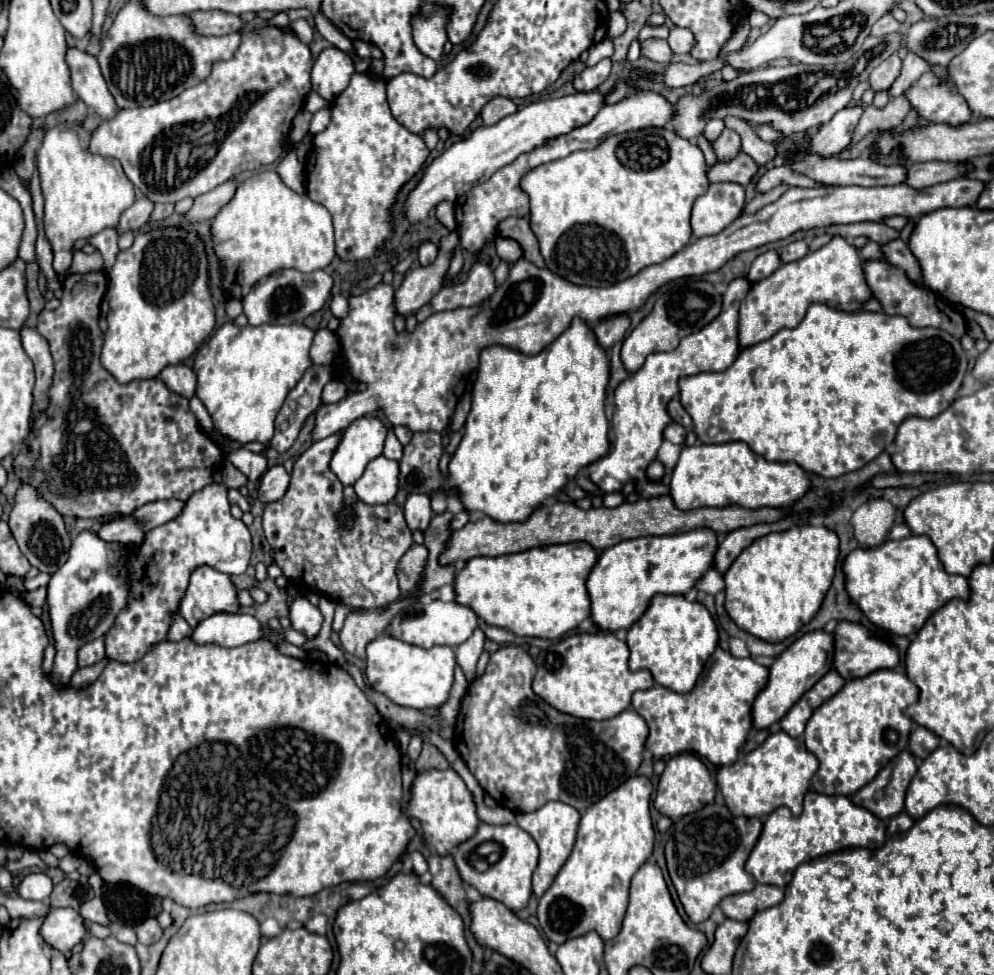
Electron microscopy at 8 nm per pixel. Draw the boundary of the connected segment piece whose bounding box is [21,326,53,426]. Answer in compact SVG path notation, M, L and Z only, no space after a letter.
M21 328L21 338L23 338L23 348L27 356L35 364L35 374L37 382L33 388L33 408L31 408L31 426L33 426L33 416L45 408L45 388L49 388L49 380L53 380L53 358L47 346L47 340L33 328Z

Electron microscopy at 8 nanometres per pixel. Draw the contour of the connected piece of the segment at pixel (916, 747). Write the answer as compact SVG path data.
M917 726L913 732L911 732L911 738L909 738L909 750L919 758L919 760L925 760L925 756L929 756L929 752L933 752L933 748L939 746L939 738L929 732L927 728L923 726Z

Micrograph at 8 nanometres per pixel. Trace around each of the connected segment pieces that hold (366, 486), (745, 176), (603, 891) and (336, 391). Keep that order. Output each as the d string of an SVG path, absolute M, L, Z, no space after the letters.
M385 456L373 458L363 476L355 482L355 494L365 504L387 504L399 490L399 464Z
M741 152L731 162L717 162L713 168L709 168L709 180L711 182L737 182L741 186L747 186L753 176L757 174L759 166L751 156Z
M633 776L581 816L573 852L539 900L537 918L551 942L563 944L591 930L603 940L617 936L629 902L629 882L639 866L647 862L655 844L649 814L651 792L653 784L647 776Z
M331 380L325 388L323 388L323 396L321 396L321 402L323 404L331 404L331 402L337 402L341 398L347 396L347 386L343 382L335 382Z

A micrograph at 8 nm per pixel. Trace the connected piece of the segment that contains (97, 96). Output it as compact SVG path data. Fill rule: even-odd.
M69 48L67 50L67 64L71 68L71 84L73 84L73 92L101 118L101 120L109 120L113 116L117 116L119 108L101 76L99 64L93 56L77 50L77 48Z

